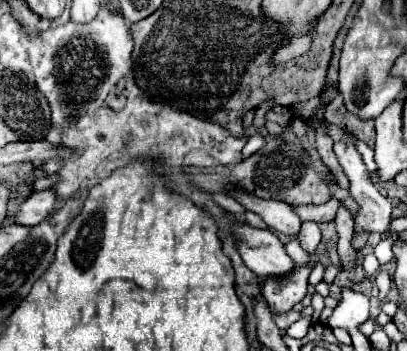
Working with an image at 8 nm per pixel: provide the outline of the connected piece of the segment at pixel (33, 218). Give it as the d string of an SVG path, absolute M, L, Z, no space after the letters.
M54 188L34 192L16 210L16 222L24 224L24 226L36 226L44 218L48 218L48 214L52 212L52 206L56 206L56 192L54 192Z

